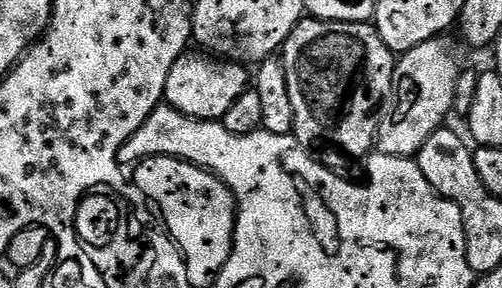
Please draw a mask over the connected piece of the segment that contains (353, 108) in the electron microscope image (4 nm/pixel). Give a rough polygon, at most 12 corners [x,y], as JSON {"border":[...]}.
{"border":[[305,16],[294,136],[367,159],[398,61],[375,25]]}

